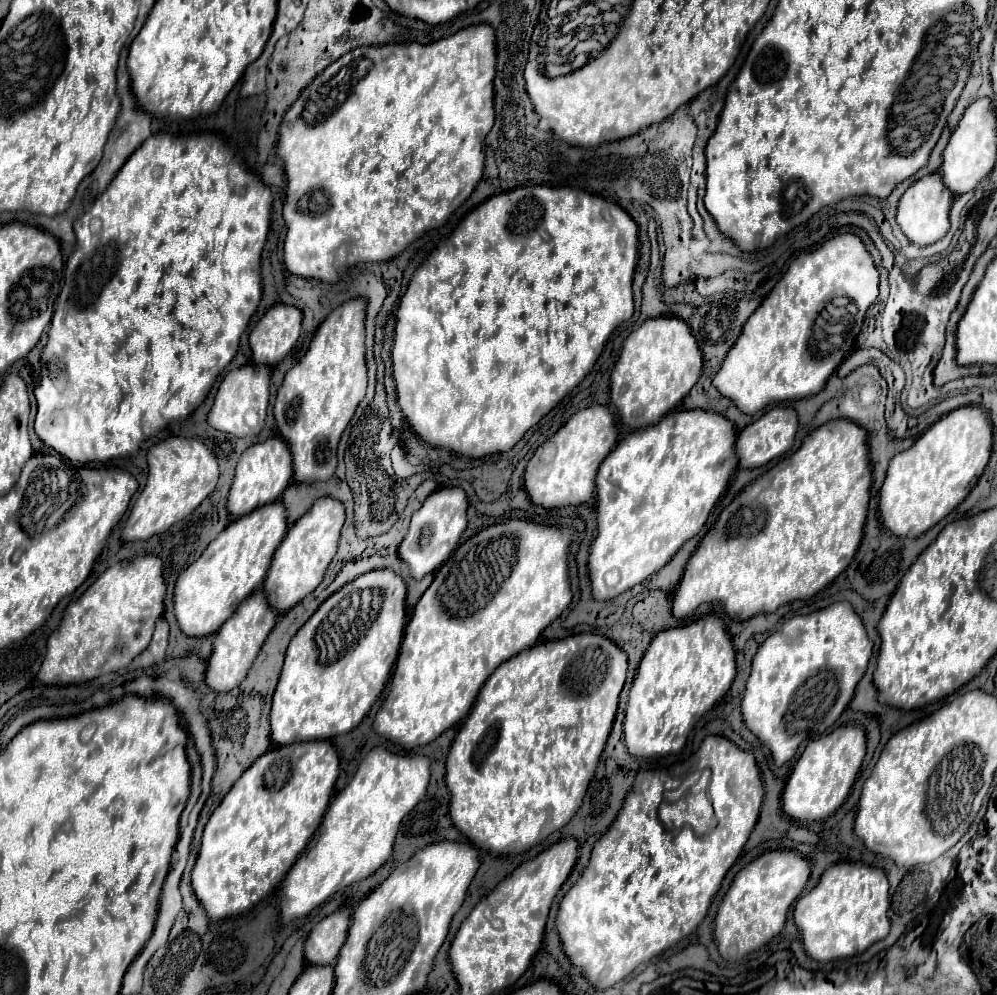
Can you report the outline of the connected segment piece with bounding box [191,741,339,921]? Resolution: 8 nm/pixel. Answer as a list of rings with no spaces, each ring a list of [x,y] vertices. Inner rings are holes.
[[[307,741],[305,745],[269,749],[239,777],[205,825],[201,851],[191,875],[193,891],[213,921],[241,915],[263,899],[267,887],[283,879],[295,863],[295,857],[299,857],[307,841],[315,835],[315,829],[319,829],[337,775],[339,757],[335,747],[329,741]],[[275,761],[281,763],[277,765]],[[287,769],[291,769],[289,779]],[[279,785],[283,787],[279,789]]]

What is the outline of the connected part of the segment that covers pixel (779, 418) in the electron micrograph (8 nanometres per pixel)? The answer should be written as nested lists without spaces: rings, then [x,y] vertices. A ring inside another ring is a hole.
[[[773,407],[773,409],[769,409],[763,417],[753,421],[751,425],[747,425],[739,433],[737,443],[735,443],[739,467],[745,467],[745,469],[763,467],[769,461],[781,457],[783,453],[787,453],[793,447],[797,429],[799,429],[799,417],[797,417],[795,409],[791,409],[791,407]]]

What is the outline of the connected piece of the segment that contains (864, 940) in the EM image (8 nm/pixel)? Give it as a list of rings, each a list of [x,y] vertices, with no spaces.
[[[839,861],[839,863],[831,865],[829,869],[825,869],[817,887],[811,893],[807,893],[799,899],[799,903],[795,905],[793,917],[801,929],[805,951],[815,961],[831,961],[831,959],[843,959],[843,957],[853,957],[857,953],[863,953],[873,943],[887,937],[887,933],[889,933],[887,909],[889,909],[889,881],[887,881],[885,871],[879,867]]]

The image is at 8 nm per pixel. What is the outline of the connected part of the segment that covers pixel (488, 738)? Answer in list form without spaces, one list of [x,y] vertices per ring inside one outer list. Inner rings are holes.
[[[581,633],[581,635],[573,635],[567,639],[559,639],[559,641],[547,641],[547,643],[539,643],[531,649],[525,649],[523,653],[515,655],[511,661],[505,661],[503,665],[499,665],[499,669],[495,669],[495,673],[485,681],[483,689],[479,691],[479,697],[473,705],[473,711],[467,715],[463,727],[459,729],[449,757],[447,757],[447,775],[445,775],[445,783],[451,791],[451,821],[453,825],[467,835],[479,849],[487,849],[499,855],[509,855],[509,853],[525,853],[527,849],[531,849],[533,845],[541,843],[549,833],[561,829],[579,809],[583,795],[587,791],[587,785],[597,769],[599,757],[605,749],[607,737],[611,733],[613,721],[615,721],[615,713],[617,713],[617,705],[619,705],[619,693],[623,689],[627,677],[627,653],[623,649],[619,649],[613,641],[609,641],[607,637],[601,635],[593,635],[593,633]]]

